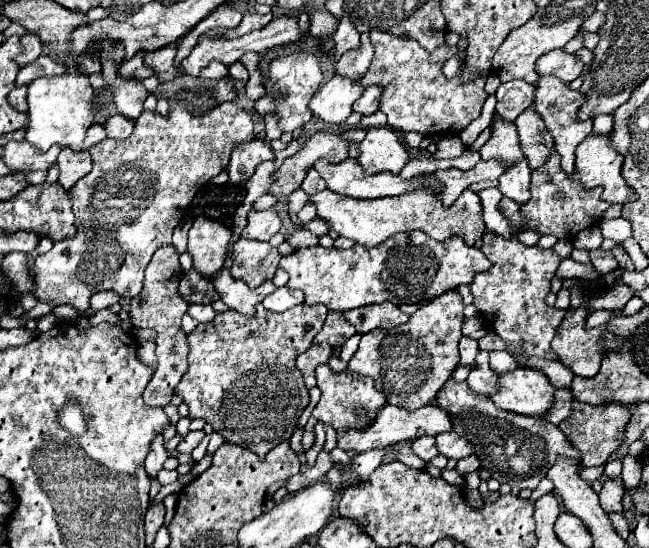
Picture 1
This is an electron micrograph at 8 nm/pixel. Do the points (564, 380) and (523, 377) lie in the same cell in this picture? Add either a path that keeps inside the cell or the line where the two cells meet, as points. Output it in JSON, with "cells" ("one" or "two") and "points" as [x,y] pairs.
{"cells":"two","points":[[519,365],[540,370],[547,376],[551,386],[556,389]]}

